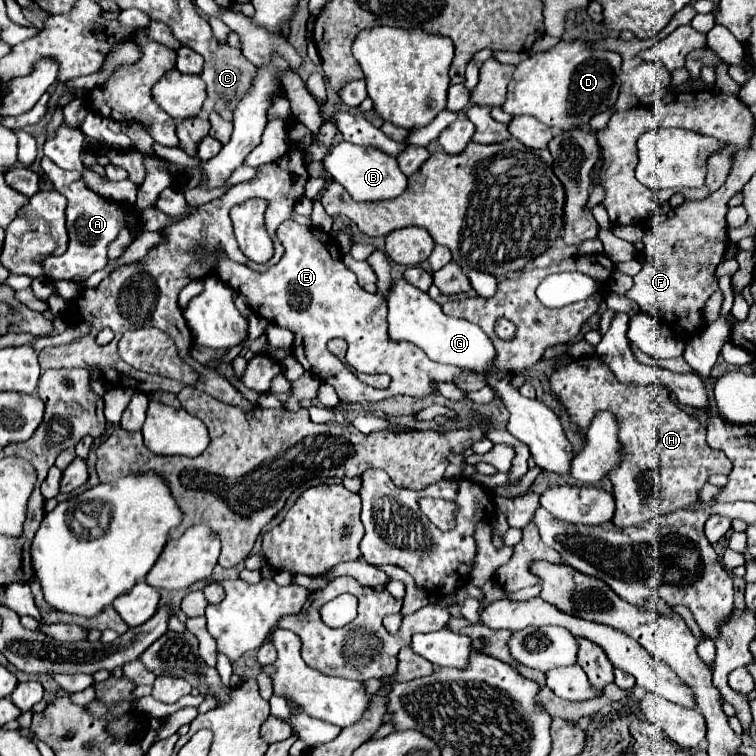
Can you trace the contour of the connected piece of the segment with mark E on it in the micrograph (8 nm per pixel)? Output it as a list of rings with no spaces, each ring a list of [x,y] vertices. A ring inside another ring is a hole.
[[[293,221],[293,225],[285,223],[283,231],[277,231],[277,235],[287,247],[287,261],[279,261],[265,273],[255,273],[225,257],[225,251],[217,247],[215,275],[221,277],[221,281],[233,291],[245,295],[251,311],[283,329],[289,329],[295,335],[291,349],[293,357],[305,367],[305,371],[319,375],[319,379],[329,383],[343,403],[381,401],[399,393],[425,397],[435,393],[431,389],[431,381],[453,381],[455,375],[461,373],[461,369],[453,365],[441,365],[427,359],[425,351],[417,349],[417,345],[409,341],[393,341],[389,337],[385,297],[367,293],[357,285],[355,273],[341,261],[343,255],[329,233],[311,225],[303,227]],[[333,337],[341,337],[349,343],[349,365],[363,373],[387,373],[391,377],[391,385],[387,389],[375,389],[361,383],[355,373],[327,351],[327,341]]]

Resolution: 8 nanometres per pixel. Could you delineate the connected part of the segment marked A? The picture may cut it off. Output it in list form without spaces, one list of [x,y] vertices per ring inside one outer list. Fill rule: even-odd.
[[[49,157],[41,159],[41,167],[49,177],[49,181],[55,185],[55,189],[67,197],[67,231],[69,231],[69,249],[59,257],[47,257],[43,261],[45,273],[53,279],[69,279],[69,281],[77,275],[89,277],[107,265],[109,243],[117,239],[121,227],[127,227],[131,223],[127,205],[117,205],[103,199],[85,185],[79,171],[59,169]]]

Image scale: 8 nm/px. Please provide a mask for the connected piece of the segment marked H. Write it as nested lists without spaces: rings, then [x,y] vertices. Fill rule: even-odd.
[[[583,355],[575,359],[571,365],[567,365],[565,369],[555,371],[549,379],[549,385],[551,385],[551,393],[561,401],[561,405],[565,407],[569,415],[569,421],[577,425],[581,435],[585,433],[585,429],[589,427],[597,411],[611,411],[619,423],[619,443],[621,443],[623,457],[619,465],[607,473],[609,481],[613,483],[613,495],[615,495],[615,505],[617,505],[613,523],[617,527],[641,525],[659,515],[667,515],[677,509],[695,505],[699,503],[697,493],[707,483],[709,475],[731,473],[731,461],[725,457],[725,453],[713,451],[705,443],[707,429],[695,417],[679,409],[677,403],[673,403],[671,393],[661,385],[641,385],[641,387],[625,385],[617,381],[617,377],[609,373],[609,367],[593,355]]]

